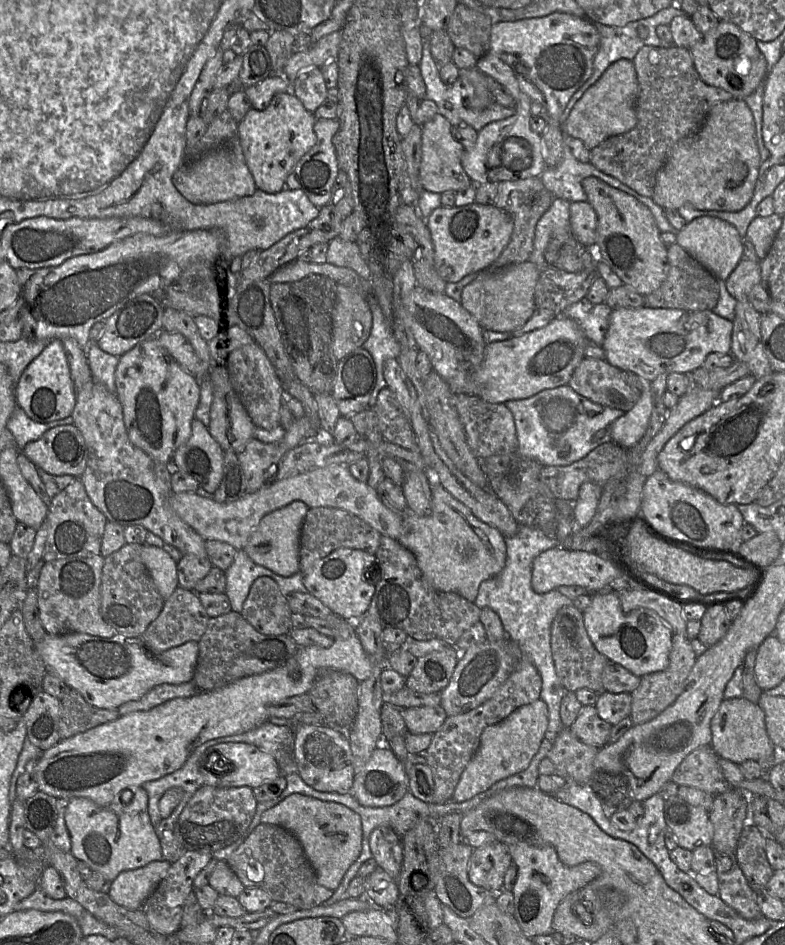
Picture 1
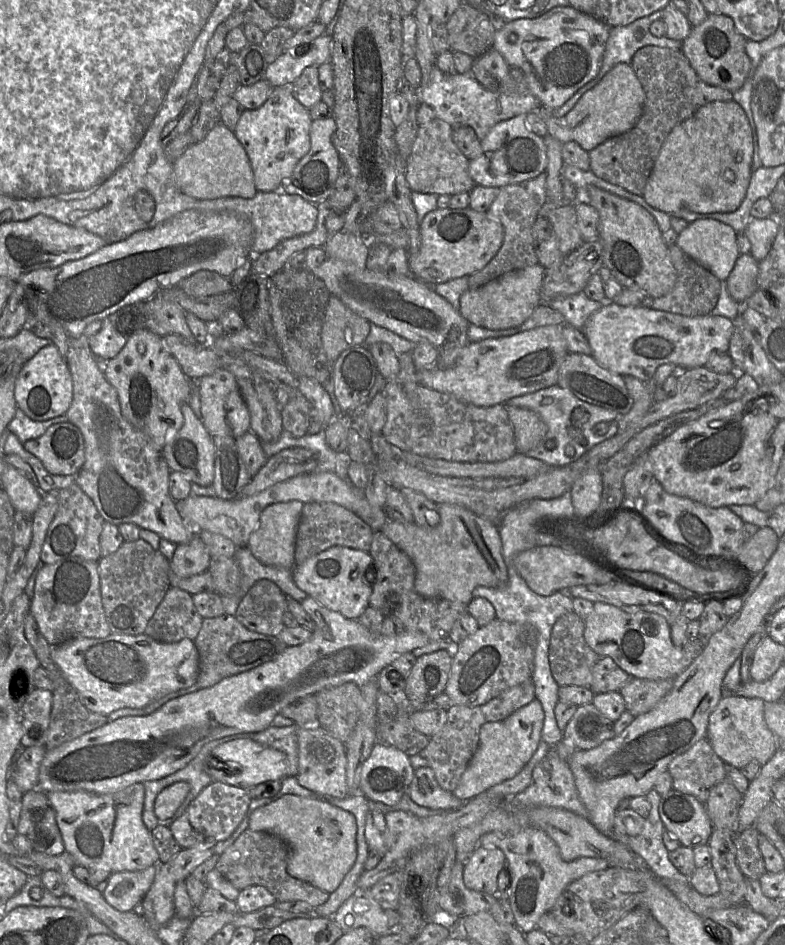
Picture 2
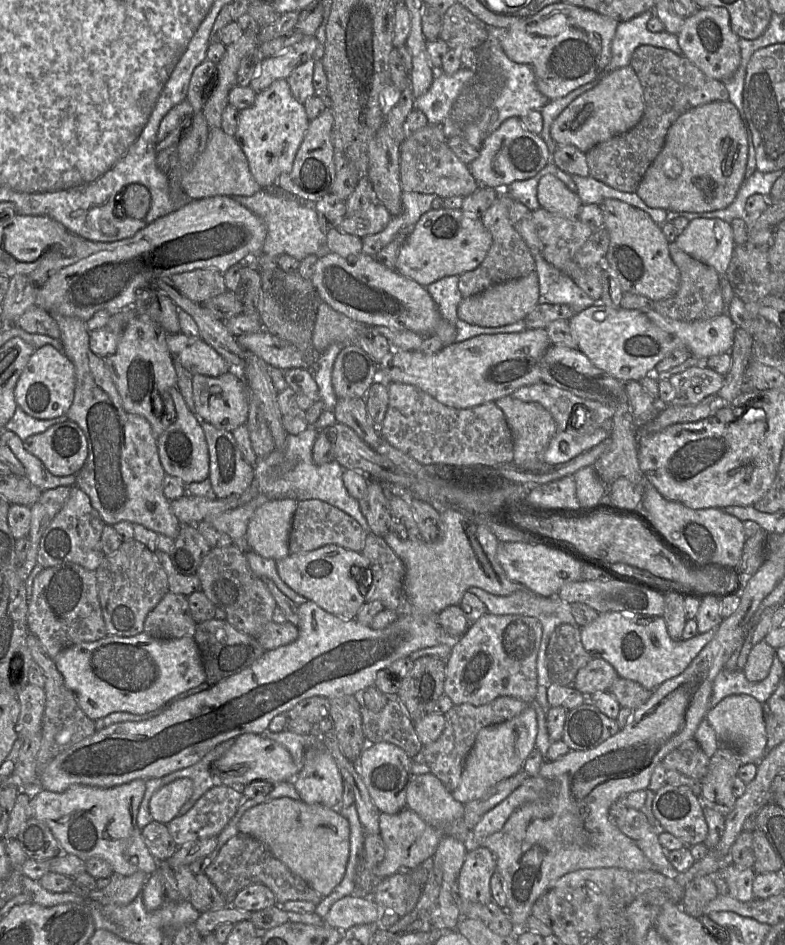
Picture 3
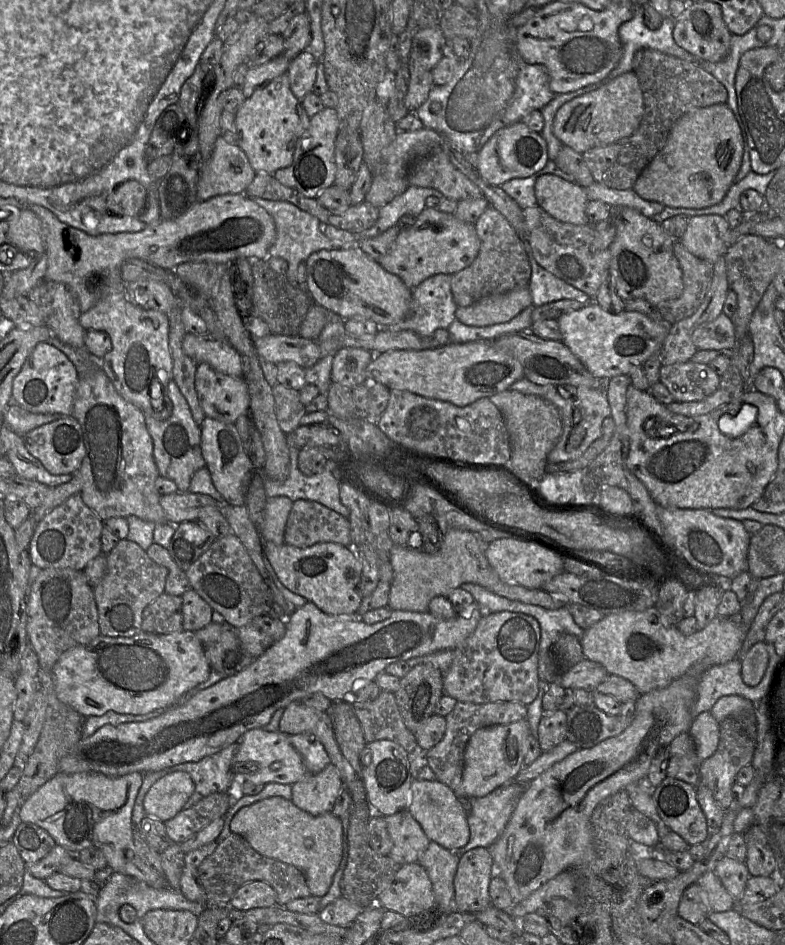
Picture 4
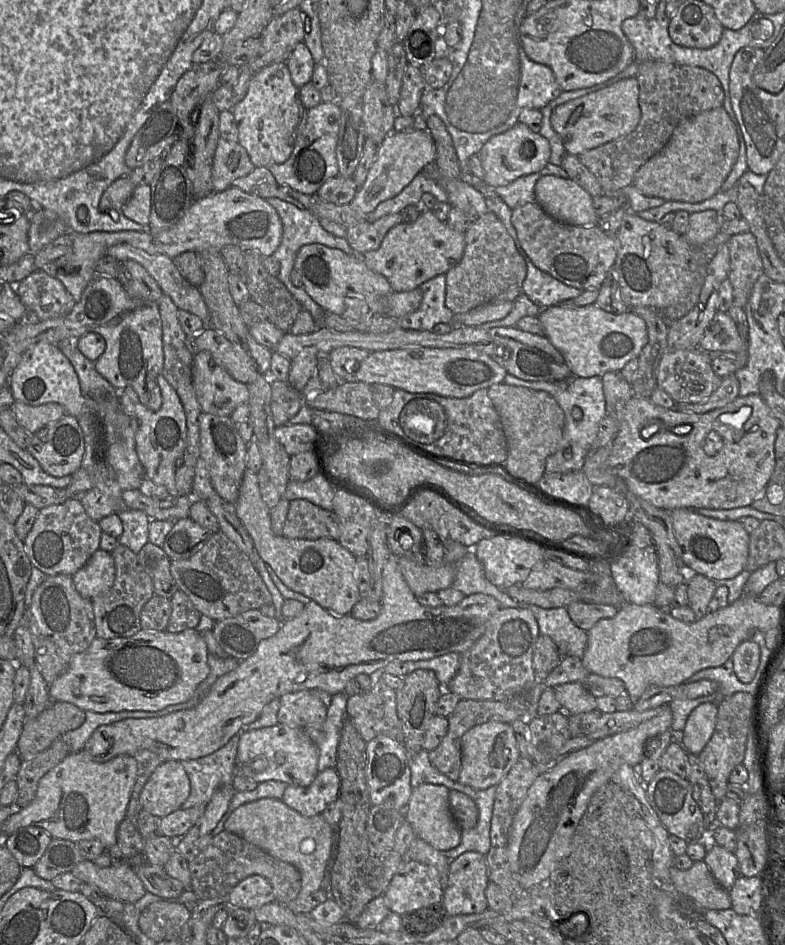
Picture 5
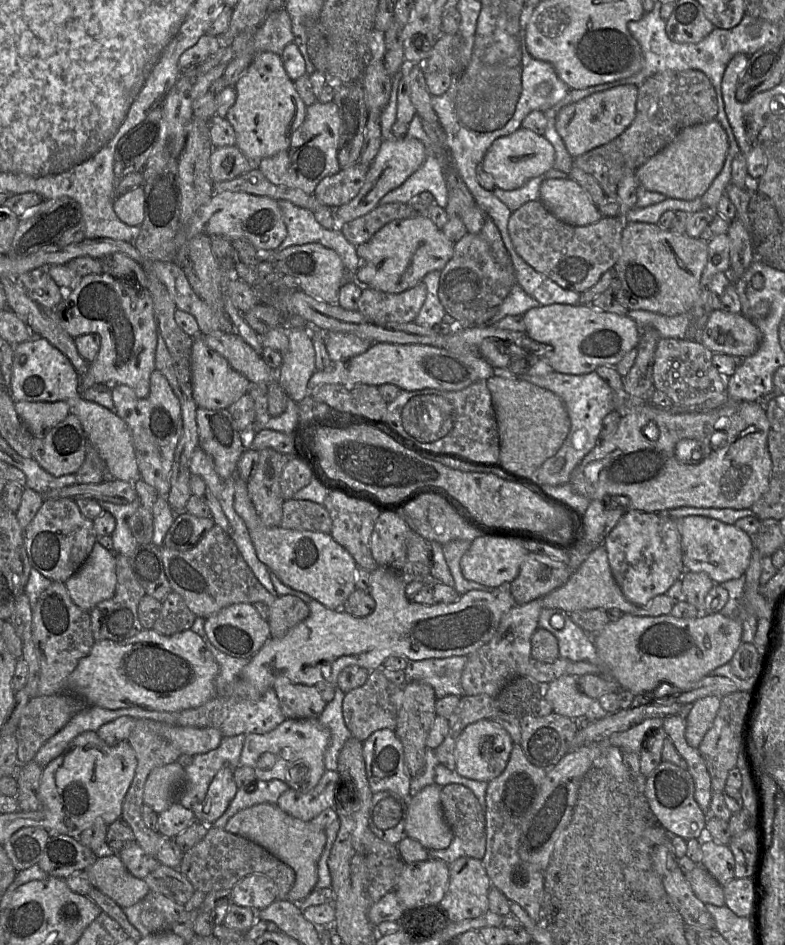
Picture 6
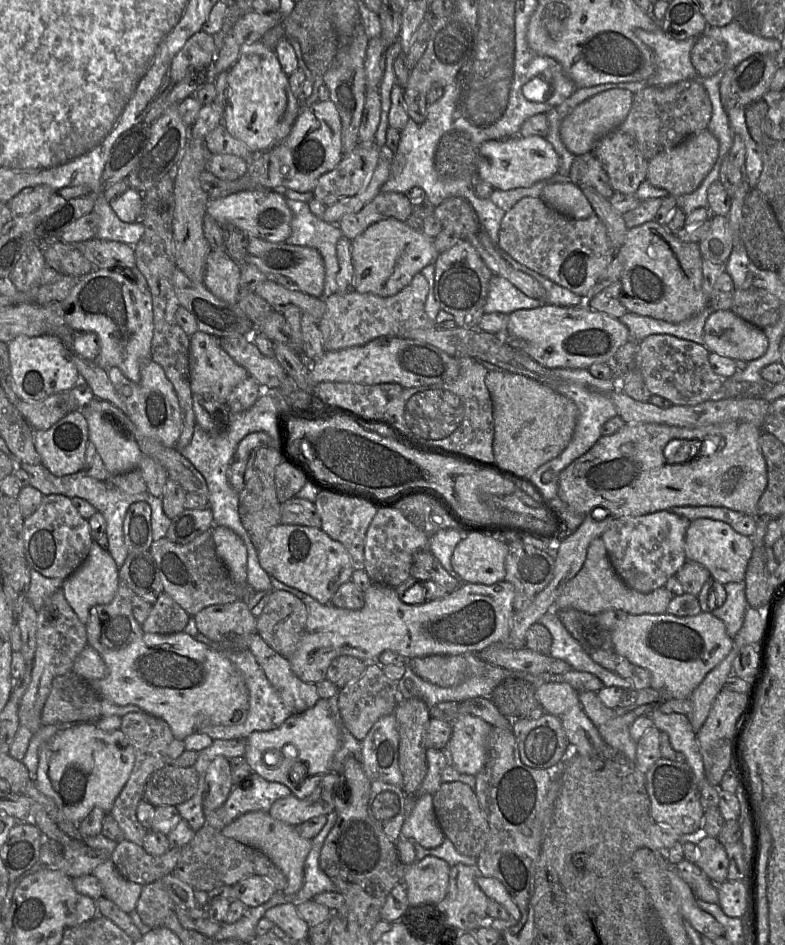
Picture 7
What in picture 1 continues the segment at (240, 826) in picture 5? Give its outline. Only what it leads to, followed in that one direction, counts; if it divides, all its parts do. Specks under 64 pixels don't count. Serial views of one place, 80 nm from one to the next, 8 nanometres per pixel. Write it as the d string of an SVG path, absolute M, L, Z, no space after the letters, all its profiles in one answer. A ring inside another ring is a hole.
M291 794L266 810L261 815L261 823L278 825L294 834L315 872L317 882L333 892L362 850L363 831L359 814L336 802Z

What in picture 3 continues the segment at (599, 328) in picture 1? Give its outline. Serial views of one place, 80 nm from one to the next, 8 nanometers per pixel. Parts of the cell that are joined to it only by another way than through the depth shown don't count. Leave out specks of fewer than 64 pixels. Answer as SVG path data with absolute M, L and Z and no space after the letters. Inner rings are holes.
M542 255L533 258L539 279L539 303L568 305L574 313L603 305L602 301L590 298L570 277L547 263Z

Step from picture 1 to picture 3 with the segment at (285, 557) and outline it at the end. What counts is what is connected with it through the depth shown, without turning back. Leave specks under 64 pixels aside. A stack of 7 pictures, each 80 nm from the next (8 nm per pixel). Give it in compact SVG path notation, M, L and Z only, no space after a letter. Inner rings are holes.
M269 499L259 506L248 523L247 546L258 555L280 560L290 554L289 535L298 501Z

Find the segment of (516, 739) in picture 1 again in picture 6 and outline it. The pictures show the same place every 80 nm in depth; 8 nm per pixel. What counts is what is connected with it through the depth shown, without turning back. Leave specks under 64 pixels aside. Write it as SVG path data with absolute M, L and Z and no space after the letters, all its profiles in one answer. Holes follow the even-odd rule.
M481 719L471 723L463 729L456 740L456 771L466 778L489 782L504 771L513 744L510 734L492 719Z

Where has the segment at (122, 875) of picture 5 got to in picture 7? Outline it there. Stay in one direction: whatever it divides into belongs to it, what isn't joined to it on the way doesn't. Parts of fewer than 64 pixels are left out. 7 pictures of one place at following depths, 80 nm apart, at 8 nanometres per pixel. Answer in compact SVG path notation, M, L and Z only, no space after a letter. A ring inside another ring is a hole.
M111 859L98 865L91 875L100 882L104 897L128 914L135 910L143 886L125 879Z

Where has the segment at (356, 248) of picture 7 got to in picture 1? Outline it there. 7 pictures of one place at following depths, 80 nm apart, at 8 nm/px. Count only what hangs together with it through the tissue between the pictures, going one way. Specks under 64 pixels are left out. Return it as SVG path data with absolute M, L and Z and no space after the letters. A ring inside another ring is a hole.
M472 203L463 207L439 207L425 220L434 249L434 266L446 283L490 268L511 239L513 220L495 205Z

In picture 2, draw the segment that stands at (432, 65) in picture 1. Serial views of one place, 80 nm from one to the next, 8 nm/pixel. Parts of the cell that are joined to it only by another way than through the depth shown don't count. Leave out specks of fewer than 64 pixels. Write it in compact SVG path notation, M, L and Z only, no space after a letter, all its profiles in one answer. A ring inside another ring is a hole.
M433 66L428 83L421 85L417 93L420 103L429 105L436 118L452 128L471 127L480 141L497 123L536 111L541 106L540 101L528 90L521 71L516 68L511 68L509 77L499 84L498 91L491 91L470 73L446 74Z

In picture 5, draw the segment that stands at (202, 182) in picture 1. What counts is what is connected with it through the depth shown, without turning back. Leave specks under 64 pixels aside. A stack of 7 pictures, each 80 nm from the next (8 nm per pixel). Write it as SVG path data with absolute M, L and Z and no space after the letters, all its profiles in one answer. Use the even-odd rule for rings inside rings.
M219 138L212 164L212 189L221 192L234 180L248 175L255 166L245 149L236 143Z

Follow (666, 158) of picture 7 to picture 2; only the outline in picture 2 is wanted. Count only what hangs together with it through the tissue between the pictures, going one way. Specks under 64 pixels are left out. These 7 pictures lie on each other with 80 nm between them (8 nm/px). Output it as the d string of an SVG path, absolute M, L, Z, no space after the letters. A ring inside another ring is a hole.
M734 100L709 102L668 134L641 196L651 207L668 214L682 209L700 214L734 212L746 195L752 159L751 129L742 107Z

